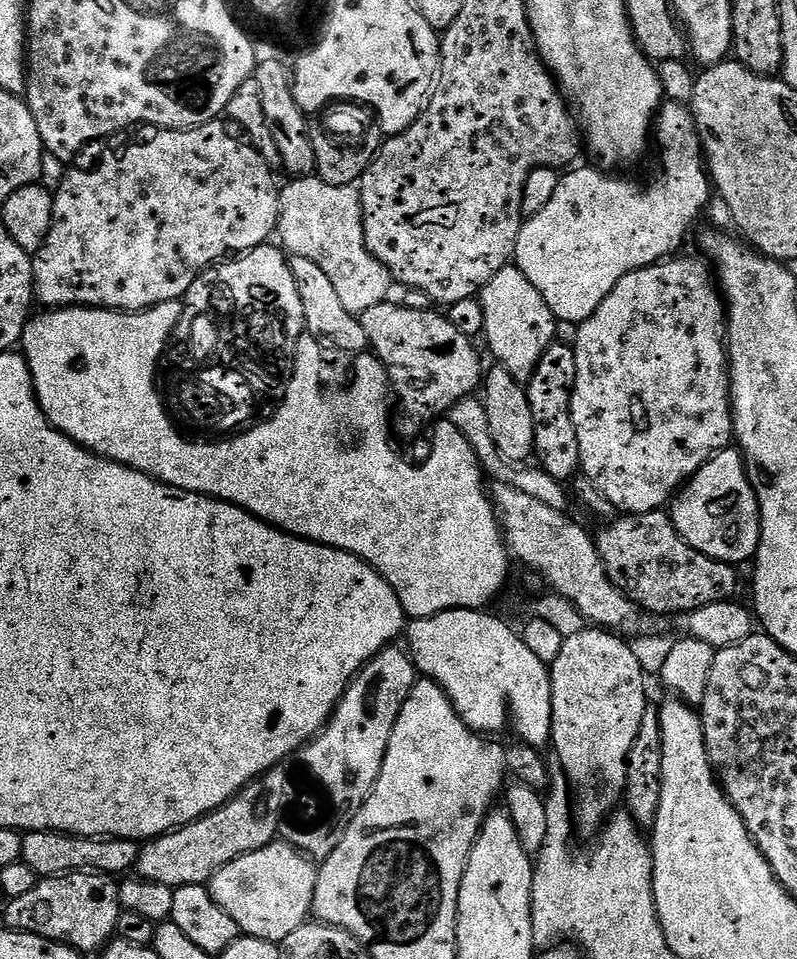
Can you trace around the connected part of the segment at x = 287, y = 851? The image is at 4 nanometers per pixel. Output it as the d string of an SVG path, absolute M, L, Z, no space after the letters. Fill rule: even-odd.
M273 842L218 870L210 891L214 902L238 922L243 935L282 942L309 919L317 871L317 865L291 844Z

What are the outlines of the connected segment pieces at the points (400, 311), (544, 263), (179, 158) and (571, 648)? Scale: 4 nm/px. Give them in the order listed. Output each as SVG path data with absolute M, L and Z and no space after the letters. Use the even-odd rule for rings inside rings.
M385 302L378 306L370 306L370 310L359 313L362 330L366 330L368 348L384 364L388 376L396 376L396 372L400 372L400 380L404 380L404 384L408 384L408 380L412 380L412 384L420 384L420 388L399 388L396 391L404 392L404 396L412 396L412 400L416 400L416 404L412 404L416 412L428 412L431 420L432 412L443 417L448 409L460 400L465 400L467 396L473 395L481 387L482 368L480 372L480 356L472 345L475 344L473 337L458 330L447 315L439 316L428 308L410 309L399 303L396 303L397 305L392 303Z
M661 103L654 121L654 144L660 147L660 173L653 180L639 184L636 180L619 180L619 175L609 174L599 167L576 168L565 171L558 182L558 190L538 210L538 214L527 217L520 225L516 239L515 267L530 278L534 290L546 298L546 306L556 316L571 326L583 324L598 306L635 268L658 264L671 257L704 212L708 199L714 196L714 185L706 171L704 149L700 147L700 135L692 117L691 107L684 104Z
M215 119L209 124L201 124L198 128L160 130L155 133L153 140L148 140L145 144L132 144L125 152L106 157L97 168L92 168L89 172L65 171L63 182L54 192L52 229L50 234L46 234L44 245L32 256L34 296L39 303L40 300L44 303L45 309L83 306L107 308L113 312L143 312L145 308L153 308L162 302L184 300L188 296L190 286L194 286L201 272L233 254L251 252L252 249L259 248L273 239L280 217L280 188L272 177L275 176L273 169L260 157L258 150L254 150L251 144L243 139L235 140L220 123L219 119Z
M588 626L573 636L563 637L560 653L556 661L551 661L550 671L552 673L552 739L551 747L556 747L555 759L560 761L560 769L564 771L564 779L568 788L570 805L572 809L572 822L577 833L584 836L595 837L603 829L606 821L613 815L614 809L621 803L626 786L626 774L628 773L628 755L634 738L638 738L638 726L642 726L644 712L650 707L650 700L644 693L644 680L646 674L642 666L638 666L638 658L634 658L634 650L627 639L621 638L617 633L601 630L595 626Z

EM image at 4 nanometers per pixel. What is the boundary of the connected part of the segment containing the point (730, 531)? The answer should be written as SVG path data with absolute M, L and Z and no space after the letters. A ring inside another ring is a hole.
M729 446L721 452L714 453L689 478L687 484L675 493L670 504L670 515L676 532L687 544L694 546L694 550L715 560L725 560L727 564L733 566L740 566L743 560L751 561L760 545L760 507L752 484L748 481L748 468L744 465L740 449Z

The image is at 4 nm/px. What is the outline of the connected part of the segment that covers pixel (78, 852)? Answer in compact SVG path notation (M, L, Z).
M26 832L23 838L20 859L38 878L65 876L68 872L99 872L120 878L135 869L140 853L140 844L135 840L69 836L63 832Z

